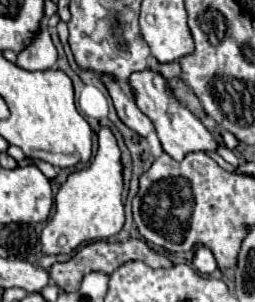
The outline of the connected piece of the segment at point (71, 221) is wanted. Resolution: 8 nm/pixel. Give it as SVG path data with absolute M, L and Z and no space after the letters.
M111 128L99 130L99 148L91 164L83 170L69 174L65 184L55 196L55 214L45 222L41 244L45 254L71 254L79 246L95 240L105 240L117 234L125 224L123 212L123 162L121 150Z

